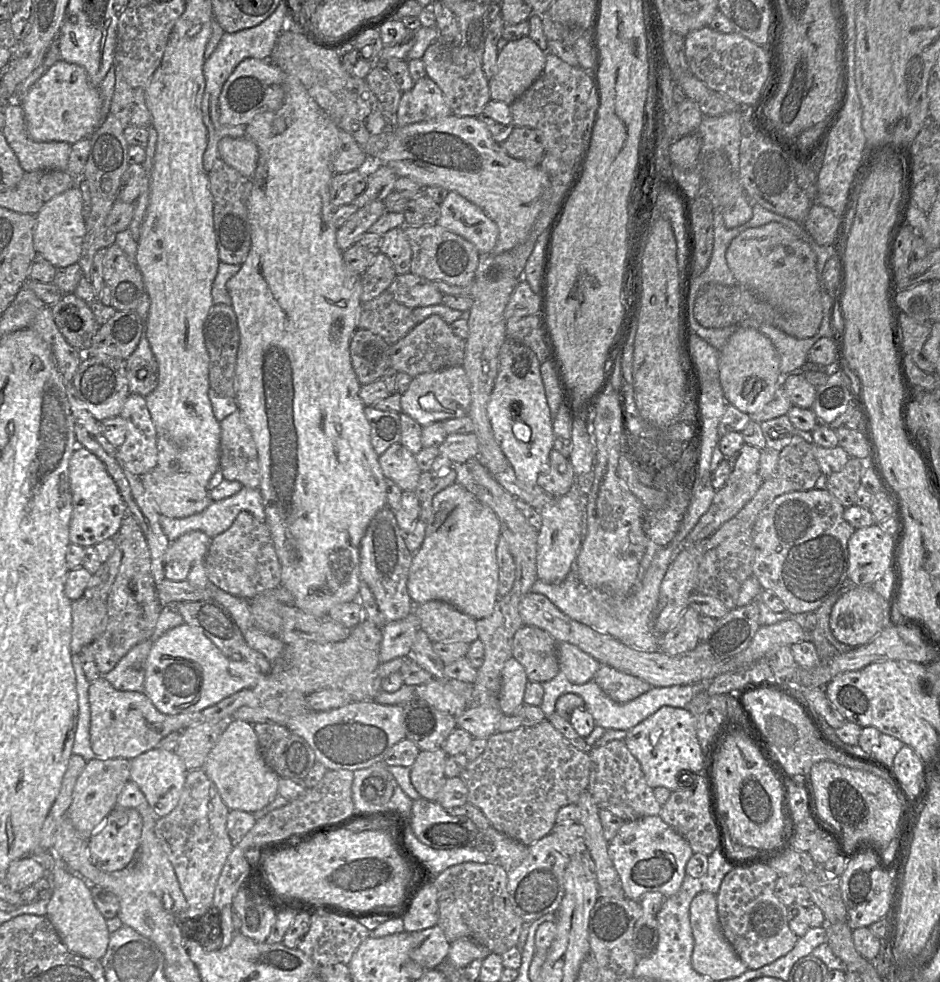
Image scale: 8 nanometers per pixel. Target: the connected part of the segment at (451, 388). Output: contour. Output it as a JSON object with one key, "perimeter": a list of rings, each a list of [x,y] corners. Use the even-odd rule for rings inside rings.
{"perimeter":[[[463,366],[444,368],[420,374],[413,378],[401,396],[402,413],[412,417],[422,426],[467,415],[471,404],[471,390]]]}

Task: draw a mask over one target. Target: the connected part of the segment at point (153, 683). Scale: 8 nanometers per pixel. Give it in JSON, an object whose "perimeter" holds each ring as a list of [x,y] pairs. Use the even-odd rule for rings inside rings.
{"perimeter":[[[184,622],[152,643],[146,659],[143,693],[164,714],[198,712],[242,689],[256,686],[263,677],[256,665],[227,658],[198,628]]]}

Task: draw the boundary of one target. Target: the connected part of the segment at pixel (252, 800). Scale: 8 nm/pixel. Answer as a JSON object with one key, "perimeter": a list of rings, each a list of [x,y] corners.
{"perimeter":[[[243,720],[230,722],[208,754],[202,770],[230,811],[254,813],[269,805],[278,795],[280,777],[262,758],[253,724]]]}

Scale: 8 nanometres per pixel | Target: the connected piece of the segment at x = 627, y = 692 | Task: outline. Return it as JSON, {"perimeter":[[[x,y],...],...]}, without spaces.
{"perimeter":[[[599,665],[593,681],[615,702],[626,703],[644,694],[652,686],[644,680],[616,670],[608,665]]]}

